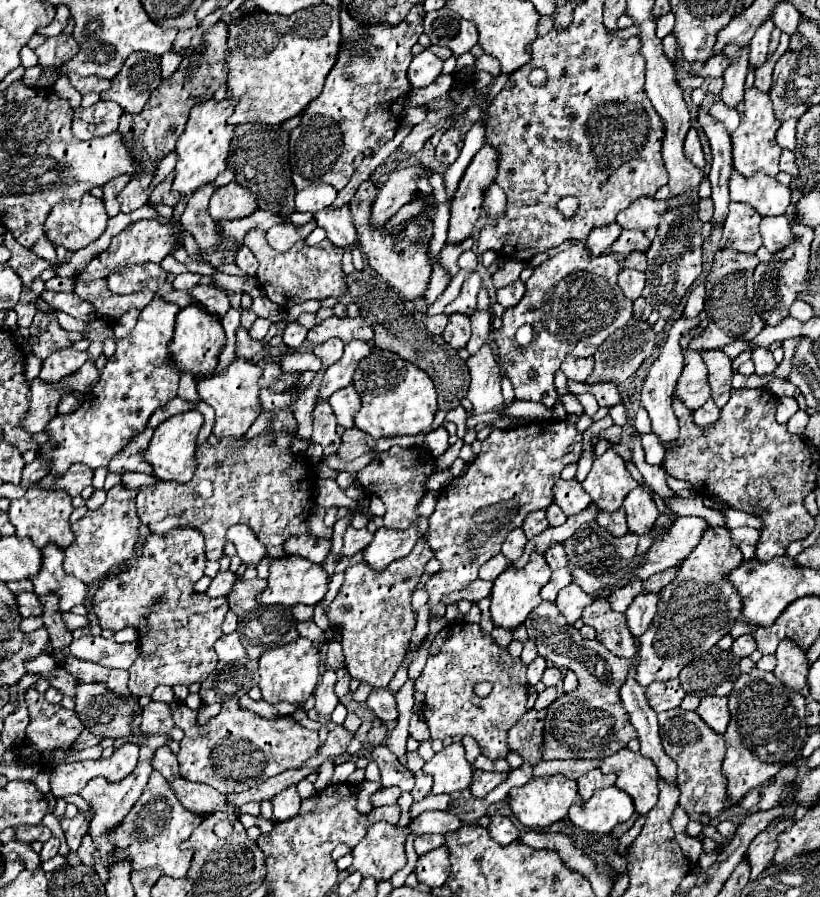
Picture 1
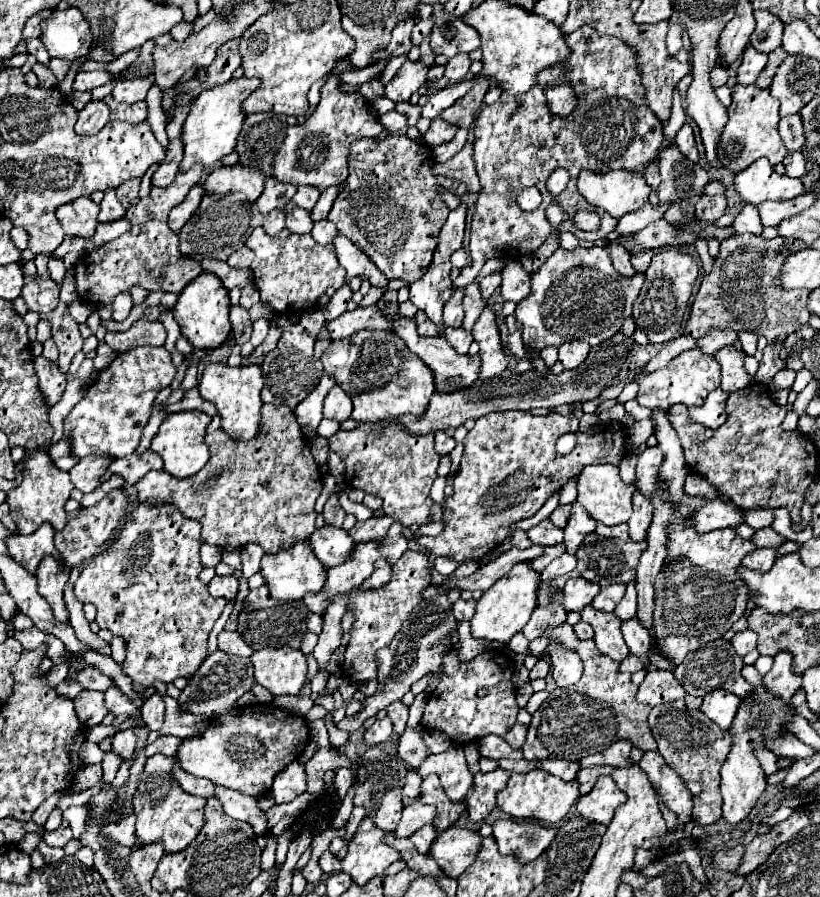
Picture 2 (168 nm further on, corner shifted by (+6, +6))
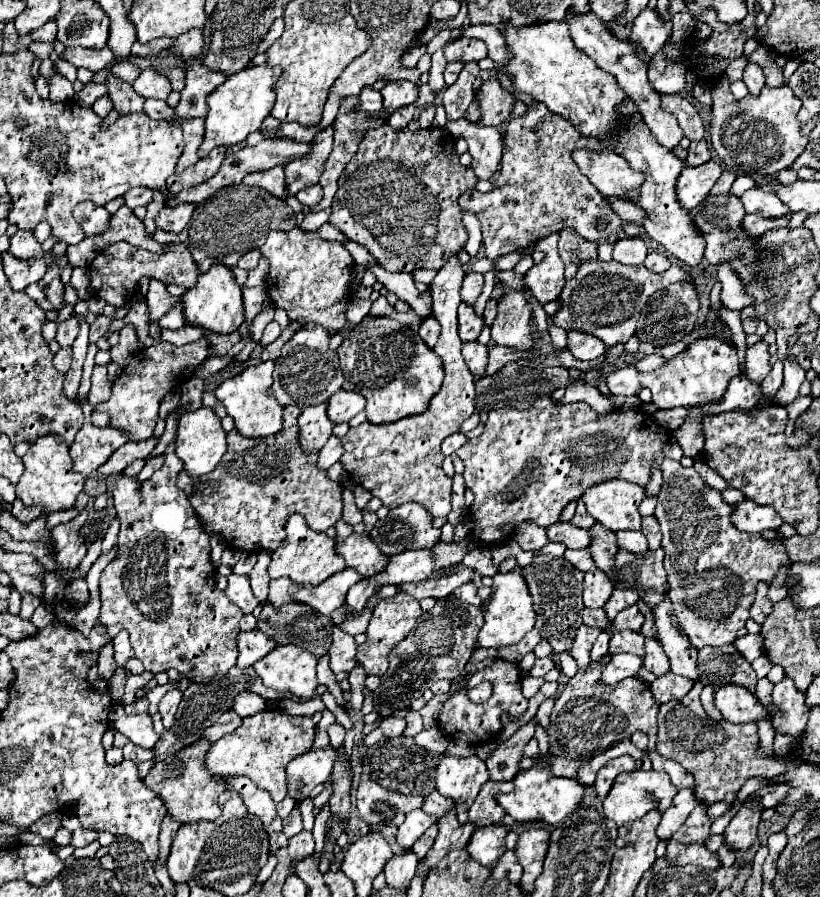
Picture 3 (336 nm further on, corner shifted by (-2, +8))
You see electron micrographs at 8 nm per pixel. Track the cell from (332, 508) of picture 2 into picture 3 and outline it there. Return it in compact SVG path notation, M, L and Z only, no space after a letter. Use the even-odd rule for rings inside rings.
M345 488L345 492L343 492L343 522L355 526L355 524L361 522L361 518L363 518L363 516L361 516L361 510L355 506L353 492Z

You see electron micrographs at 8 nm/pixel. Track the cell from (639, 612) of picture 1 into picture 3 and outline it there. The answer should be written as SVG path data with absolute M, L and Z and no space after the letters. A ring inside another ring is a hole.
M647 640L645 642L645 650L647 650L647 656L643 658L643 666L653 672L655 676L663 676L667 674L671 668L669 668L669 660L667 660L667 654L663 652L661 644L655 642L655 640Z

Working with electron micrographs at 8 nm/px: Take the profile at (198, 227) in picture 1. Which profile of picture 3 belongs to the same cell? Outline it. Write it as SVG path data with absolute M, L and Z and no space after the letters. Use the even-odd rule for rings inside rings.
M183 204L179 208L163 208L157 214L155 224L163 232L181 232L187 226L193 210L195 210L195 204Z

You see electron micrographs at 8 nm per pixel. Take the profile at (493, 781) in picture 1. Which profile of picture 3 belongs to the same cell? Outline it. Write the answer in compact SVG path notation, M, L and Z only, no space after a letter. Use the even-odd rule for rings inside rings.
M489 780L487 784L483 784L477 800L473 802L473 806L469 810L469 822L475 824L477 828L499 824L505 818L505 812L503 812L503 808L499 808L499 804L495 804L495 794L509 792L509 788L513 788L513 782Z

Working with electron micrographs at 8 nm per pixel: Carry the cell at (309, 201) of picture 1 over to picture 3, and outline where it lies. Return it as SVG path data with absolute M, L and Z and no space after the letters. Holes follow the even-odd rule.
M319 184L307 186L307 188L303 188L295 198L297 198L303 206L315 208L315 206L321 202L321 198L323 198L323 188L319 188Z

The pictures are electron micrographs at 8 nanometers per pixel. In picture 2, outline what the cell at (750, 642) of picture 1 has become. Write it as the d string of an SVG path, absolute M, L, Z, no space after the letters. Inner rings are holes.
M743 630L743 632L737 632L731 640L733 648L739 652L739 656L745 656L747 652L751 652L755 646L757 646L757 634L753 630Z

